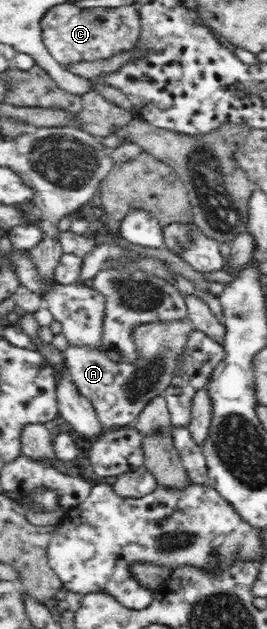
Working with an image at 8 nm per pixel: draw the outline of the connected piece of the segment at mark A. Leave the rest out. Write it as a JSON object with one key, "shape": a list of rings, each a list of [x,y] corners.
{"shape":[[[187,317],[175,323],[155,323],[137,327],[134,339],[139,352],[143,353],[137,366],[111,361],[103,351],[91,351],[83,347],[69,346],[62,354],[67,365],[71,367],[73,388],[89,401],[106,431],[135,424],[147,402],[170,386],[171,376],[176,372],[177,358],[181,354],[181,346],[185,344],[192,330],[193,324]]]}

